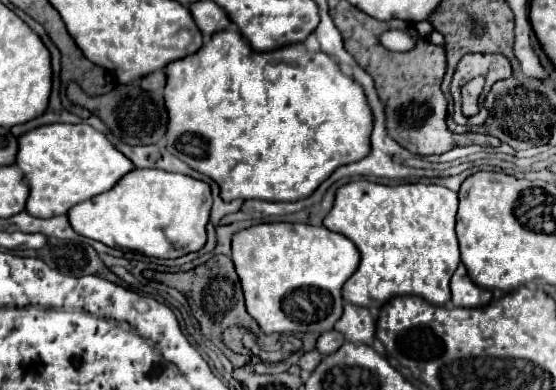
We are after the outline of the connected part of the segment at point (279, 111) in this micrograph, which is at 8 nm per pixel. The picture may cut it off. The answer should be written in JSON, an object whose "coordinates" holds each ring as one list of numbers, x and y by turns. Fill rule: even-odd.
{"coordinates":[[223,29,219,33,213,33,211,39,197,51,191,53,179,61,173,61,167,65,167,87,163,89,163,99,167,105,169,113,169,123,167,123,167,133,165,133,165,147,175,153,183,163,187,163,191,169,197,169,199,173,211,177,219,189,221,189,221,199,223,201,233,201,233,199,263,199,263,201,299,201,309,195,341,165,347,165,351,161,359,161,367,157,371,145,369,145,369,135,373,127,373,115,367,105,363,89,345,73,341,73,339,65,327,57,321,51,309,51,305,43,295,43,295,45,283,45,279,49,259,53,253,51,251,45,239,35,237,29]]}

